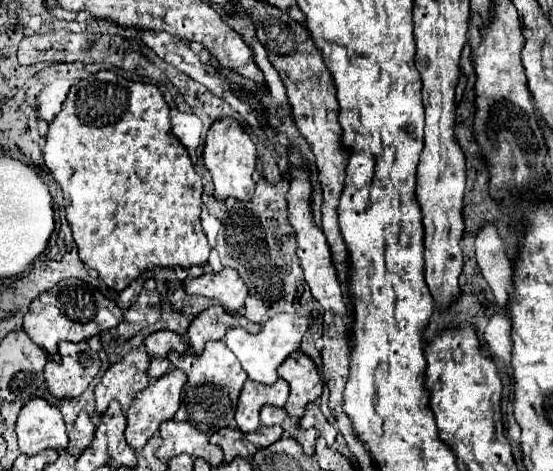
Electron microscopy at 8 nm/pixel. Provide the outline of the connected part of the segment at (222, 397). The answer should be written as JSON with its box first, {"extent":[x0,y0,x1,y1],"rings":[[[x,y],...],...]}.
{"extent":[170,341,248,433],"rings":[[[210,341],[204,349],[202,355],[180,355],[180,353],[170,353],[170,363],[178,367],[180,371],[186,373],[188,381],[182,389],[182,401],[180,409],[176,413],[176,421],[190,421],[198,431],[206,433],[216,433],[218,429],[224,427],[236,427],[234,413],[238,405],[238,395],[248,379],[246,373],[240,369],[240,363],[236,361],[236,355],[222,343],[222,341]]]}

